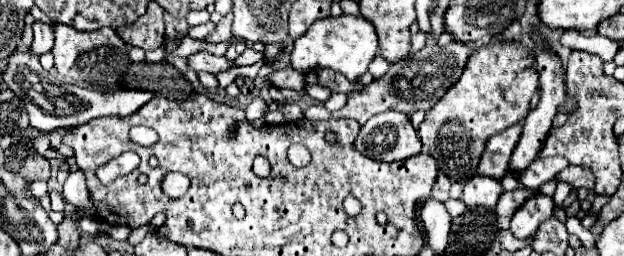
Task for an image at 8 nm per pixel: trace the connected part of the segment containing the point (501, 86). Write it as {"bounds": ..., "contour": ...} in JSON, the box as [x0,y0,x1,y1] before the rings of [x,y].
{"bounds":[418,36,538,184],"contour":[[[494,36],[488,46],[476,50],[476,56],[468,60],[468,68],[460,76],[460,80],[440,98],[432,110],[426,112],[424,122],[418,128],[418,136],[422,144],[428,148],[432,158],[438,162],[440,172],[444,172],[450,180],[464,184],[472,176],[478,174],[478,162],[486,148],[490,136],[500,130],[506,130],[518,122],[522,122],[530,110],[530,98],[538,88],[538,72],[534,66],[532,52],[520,42],[506,42],[500,36]]]}

